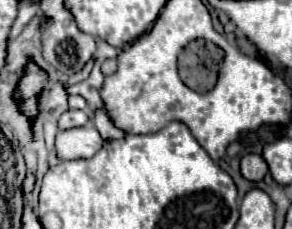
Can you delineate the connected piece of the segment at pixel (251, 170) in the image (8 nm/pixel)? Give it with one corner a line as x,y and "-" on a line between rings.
245,155
241,159
241,175
249,181
261,181
267,173
267,163
261,155

